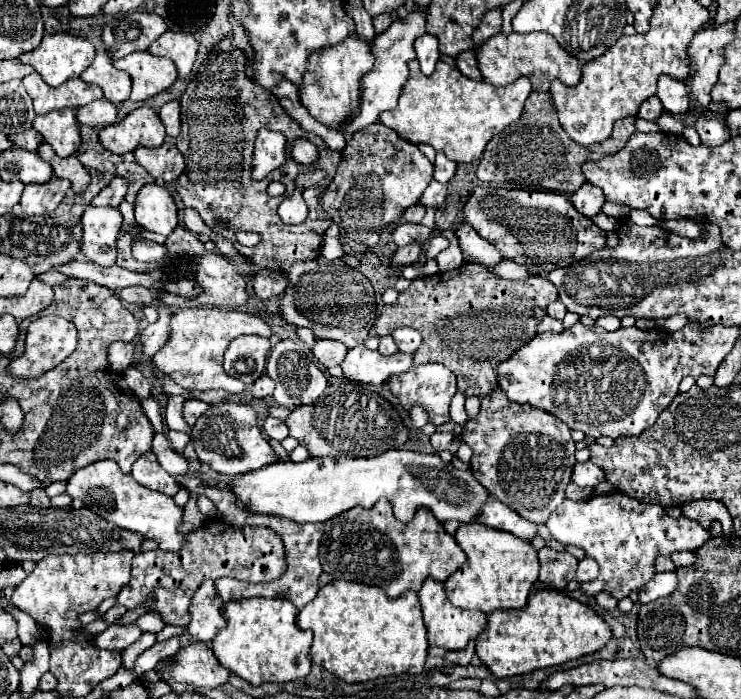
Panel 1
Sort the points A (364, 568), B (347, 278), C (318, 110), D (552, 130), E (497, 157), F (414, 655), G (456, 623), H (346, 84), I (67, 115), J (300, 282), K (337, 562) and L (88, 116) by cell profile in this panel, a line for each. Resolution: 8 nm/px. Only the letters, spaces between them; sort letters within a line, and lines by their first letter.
A K
B J
C H
D E
F
G
I
L

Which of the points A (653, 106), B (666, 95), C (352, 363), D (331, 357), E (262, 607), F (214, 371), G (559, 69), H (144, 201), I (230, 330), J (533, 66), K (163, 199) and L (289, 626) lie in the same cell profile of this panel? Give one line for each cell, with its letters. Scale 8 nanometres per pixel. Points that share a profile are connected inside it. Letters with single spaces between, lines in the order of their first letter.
A
B
C
D
E L
F I
G J
H K

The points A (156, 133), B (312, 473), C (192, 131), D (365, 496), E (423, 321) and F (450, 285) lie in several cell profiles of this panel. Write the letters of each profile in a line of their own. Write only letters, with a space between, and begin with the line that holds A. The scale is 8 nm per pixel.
A
B D
C
E F

